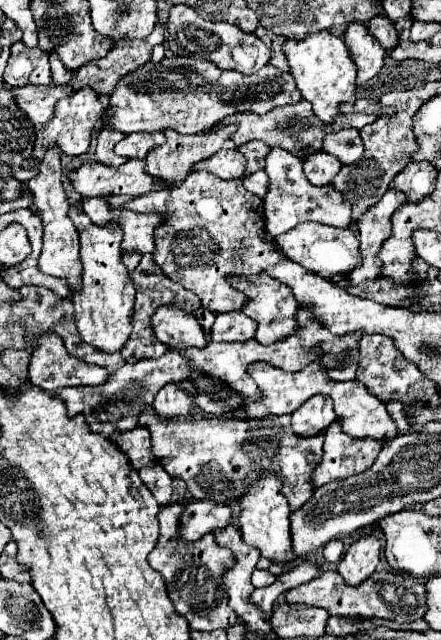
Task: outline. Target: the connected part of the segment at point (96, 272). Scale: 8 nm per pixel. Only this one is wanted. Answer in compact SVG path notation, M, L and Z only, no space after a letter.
M71 205L69 217L73 219L81 239L81 263L83 263L83 289L73 295L75 325L79 335L91 347L103 353L121 351L131 335L131 313L135 301L135 287L131 285L129 273L121 261L121 229L115 223L105 227L93 225L91 219L81 211L79 205Z

